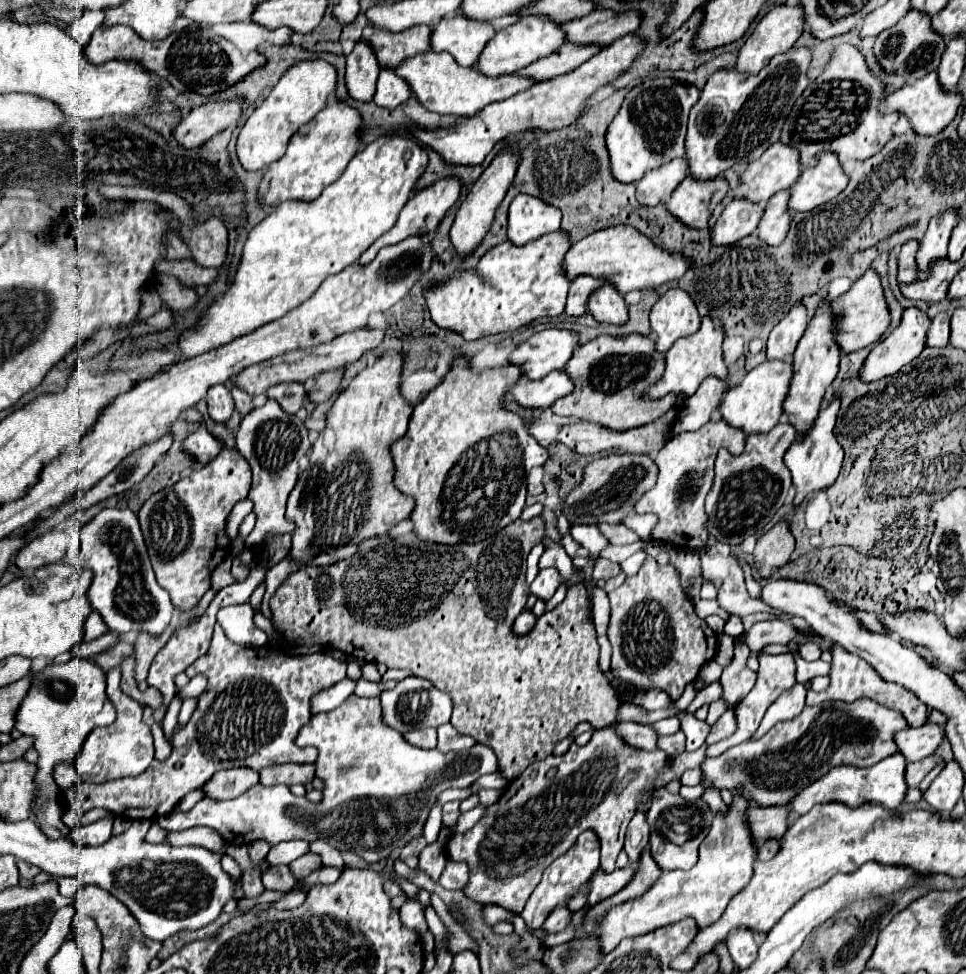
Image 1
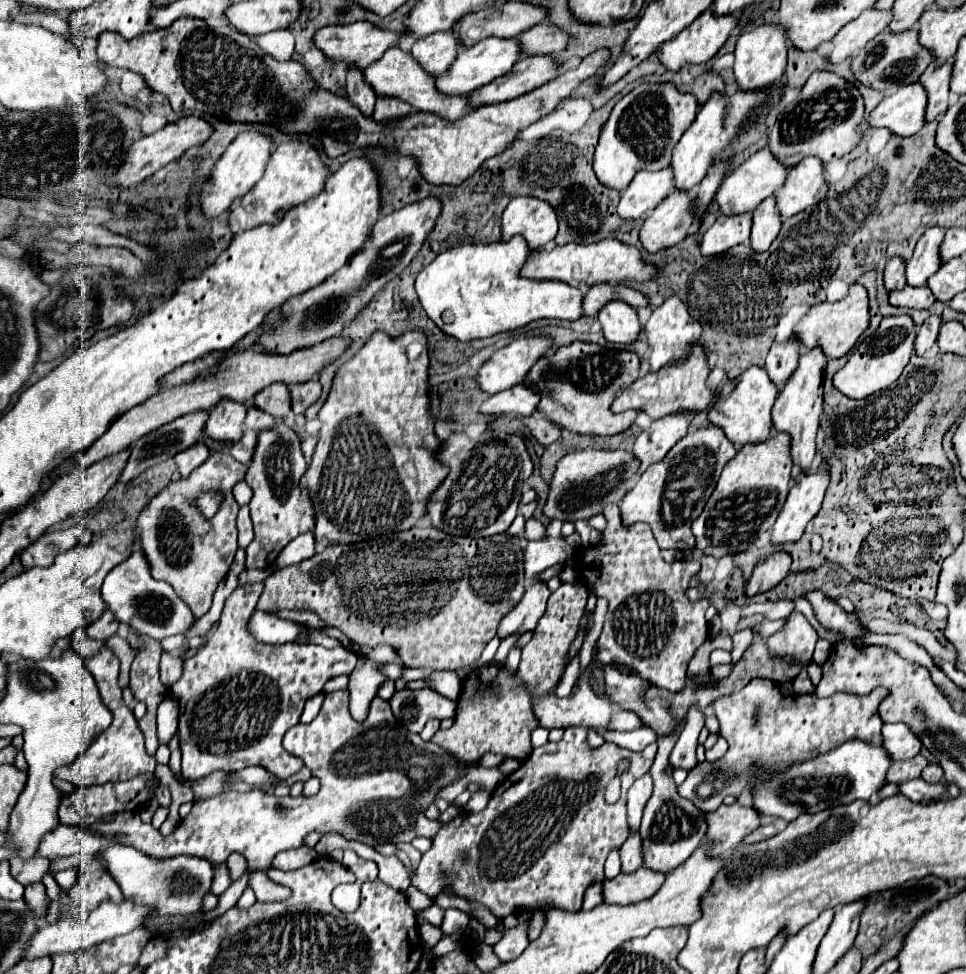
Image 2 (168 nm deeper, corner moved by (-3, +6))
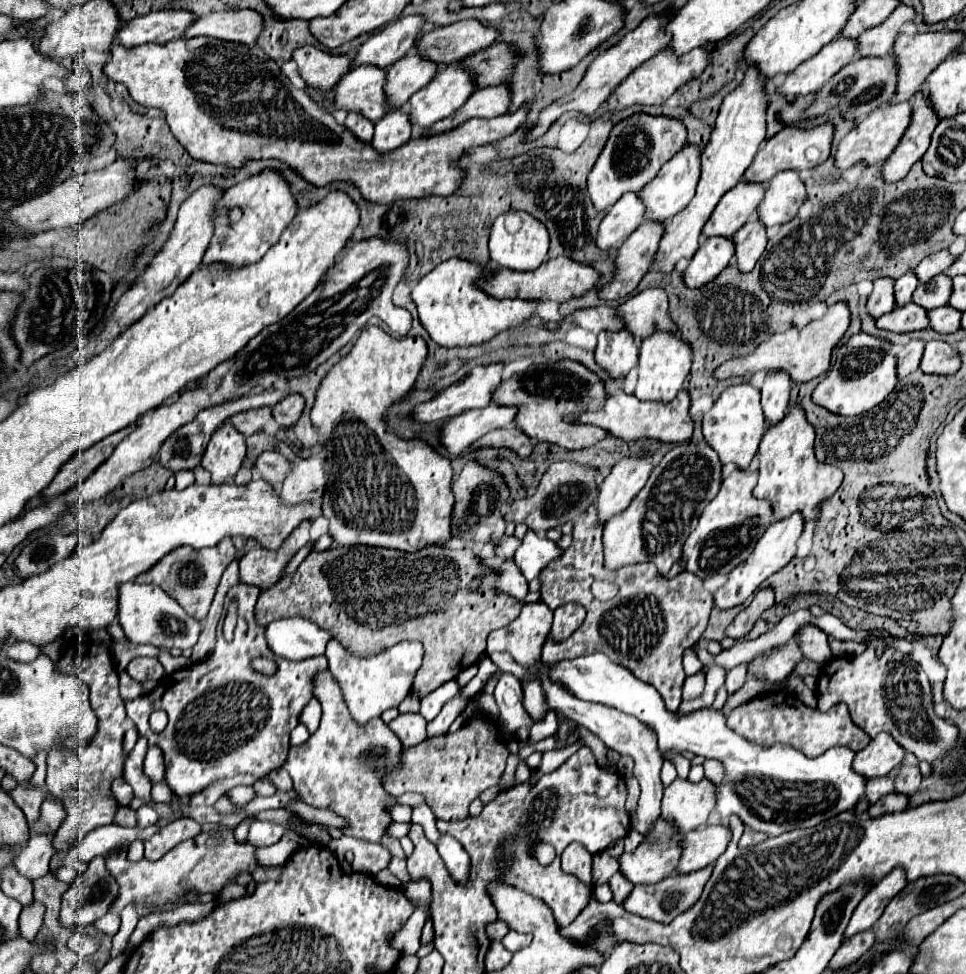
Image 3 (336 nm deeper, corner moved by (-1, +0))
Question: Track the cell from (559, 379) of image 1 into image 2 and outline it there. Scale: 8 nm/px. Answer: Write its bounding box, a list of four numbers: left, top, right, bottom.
[479,385,539,417]

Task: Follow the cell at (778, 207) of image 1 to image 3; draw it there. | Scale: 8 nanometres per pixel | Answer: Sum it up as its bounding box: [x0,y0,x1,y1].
[733,213,767,273]

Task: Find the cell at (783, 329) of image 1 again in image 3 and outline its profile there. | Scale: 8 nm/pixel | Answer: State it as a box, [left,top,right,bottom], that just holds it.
[761,371,789,425]

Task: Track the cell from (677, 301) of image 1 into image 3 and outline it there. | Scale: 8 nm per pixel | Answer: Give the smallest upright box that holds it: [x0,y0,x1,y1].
[635,329,693,401]

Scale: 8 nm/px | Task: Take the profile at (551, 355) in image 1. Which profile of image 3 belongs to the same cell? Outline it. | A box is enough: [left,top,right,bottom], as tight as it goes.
[413,363,505,423]

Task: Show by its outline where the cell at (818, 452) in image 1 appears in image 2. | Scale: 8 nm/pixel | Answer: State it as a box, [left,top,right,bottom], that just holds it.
[769,465,829,545]

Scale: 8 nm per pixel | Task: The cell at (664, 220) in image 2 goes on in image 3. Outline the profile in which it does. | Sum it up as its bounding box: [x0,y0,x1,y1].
[599,221,665,299]

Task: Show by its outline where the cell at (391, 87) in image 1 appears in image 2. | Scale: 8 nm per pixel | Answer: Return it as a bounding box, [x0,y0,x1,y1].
[373,97,411,123]

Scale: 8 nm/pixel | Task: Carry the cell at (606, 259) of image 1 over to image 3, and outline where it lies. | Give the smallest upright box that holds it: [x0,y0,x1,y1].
[481,255,601,303]

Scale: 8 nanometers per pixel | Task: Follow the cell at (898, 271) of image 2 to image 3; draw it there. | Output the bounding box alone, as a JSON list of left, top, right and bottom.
[867,277,895,319]

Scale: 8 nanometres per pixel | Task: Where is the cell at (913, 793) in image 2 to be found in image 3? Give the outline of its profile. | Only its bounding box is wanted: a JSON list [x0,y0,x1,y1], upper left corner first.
[869,793,909,817]

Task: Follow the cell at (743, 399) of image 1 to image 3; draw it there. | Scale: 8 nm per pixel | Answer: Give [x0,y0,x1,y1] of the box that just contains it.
[703,383,765,469]

